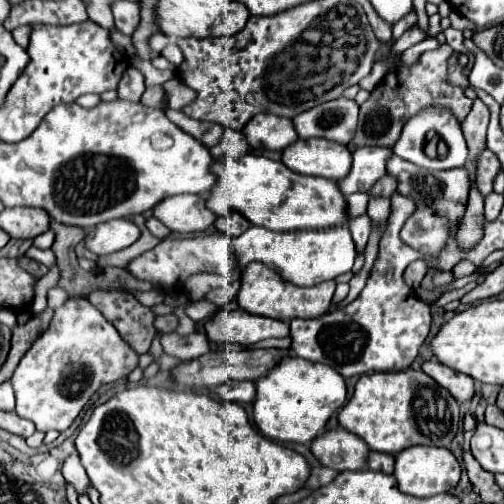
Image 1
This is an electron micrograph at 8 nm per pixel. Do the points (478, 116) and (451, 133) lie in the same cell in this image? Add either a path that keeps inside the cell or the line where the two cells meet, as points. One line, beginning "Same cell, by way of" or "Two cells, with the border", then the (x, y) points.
Two cells, with the border (460, 124), (463, 130), (463, 135), (465, 136), (468, 145), (468, 159), (466, 160), (465, 166)

